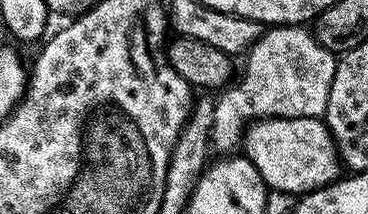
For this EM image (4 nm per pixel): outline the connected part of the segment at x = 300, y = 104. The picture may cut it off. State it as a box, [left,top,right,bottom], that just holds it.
[210,25,337,156]

